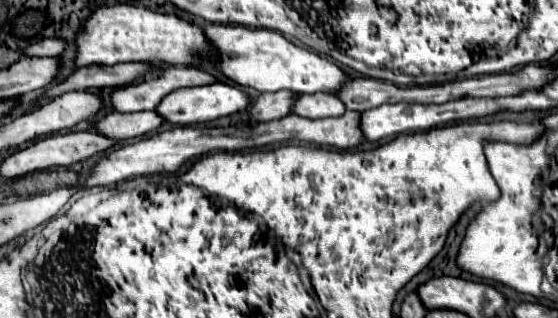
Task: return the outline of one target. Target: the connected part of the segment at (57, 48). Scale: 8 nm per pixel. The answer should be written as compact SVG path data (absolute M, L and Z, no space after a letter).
M47 38L41 42L35 42L31 46L27 46L23 50L23 56L27 58L51 58L51 56L59 56L65 50L65 42L63 40L55 40L55 38Z

